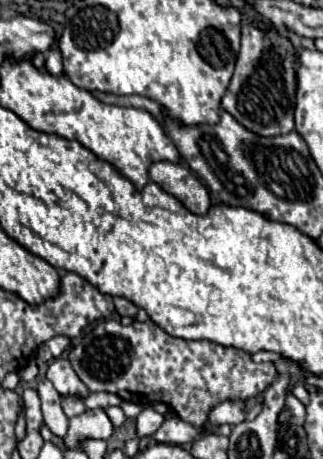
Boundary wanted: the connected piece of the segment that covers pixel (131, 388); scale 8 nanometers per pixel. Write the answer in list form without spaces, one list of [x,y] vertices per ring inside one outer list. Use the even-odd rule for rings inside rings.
[[[115,320],[99,322],[71,346],[67,360],[89,392],[111,392],[137,404],[165,402],[177,416],[205,432],[213,430],[209,428],[211,408],[225,400],[247,402],[263,394],[277,376],[271,362],[255,364],[247,352],[223,348],[209,340],[173,338],[151,320],[135,320],[131,326]]]

